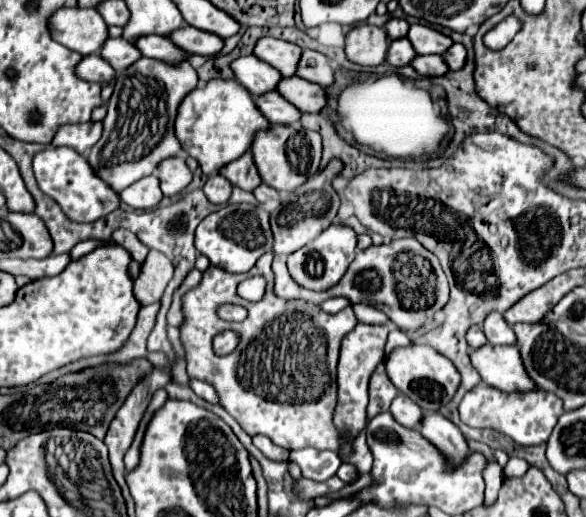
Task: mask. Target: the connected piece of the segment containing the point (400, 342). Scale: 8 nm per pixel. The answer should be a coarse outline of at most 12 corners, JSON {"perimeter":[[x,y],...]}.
{"perimeter":[[400,329],[390,331],[386,341],[386,357],[396,347],[406,347],[410,341]]}

